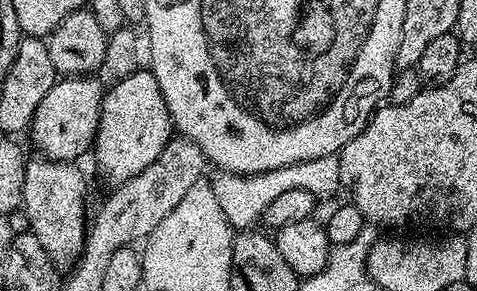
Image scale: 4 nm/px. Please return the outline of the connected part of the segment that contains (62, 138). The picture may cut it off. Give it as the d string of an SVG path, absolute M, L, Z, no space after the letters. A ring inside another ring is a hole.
M92 75L57 80L56 85L50 87L46 99L38 103L38 111L30 126L32 141L40 148L39 152L49 161L79 162L79 157L95 146L100 104L105 92L105 86Z

